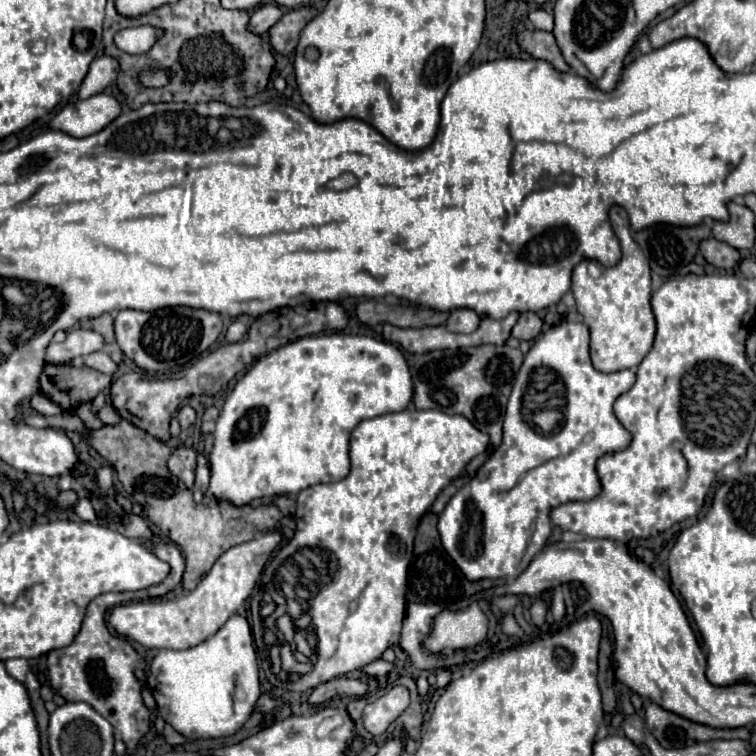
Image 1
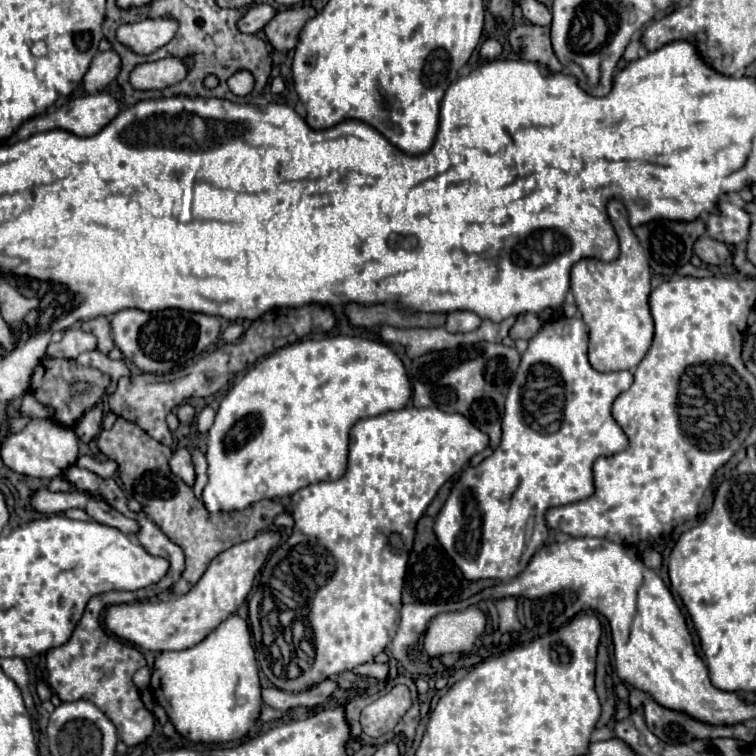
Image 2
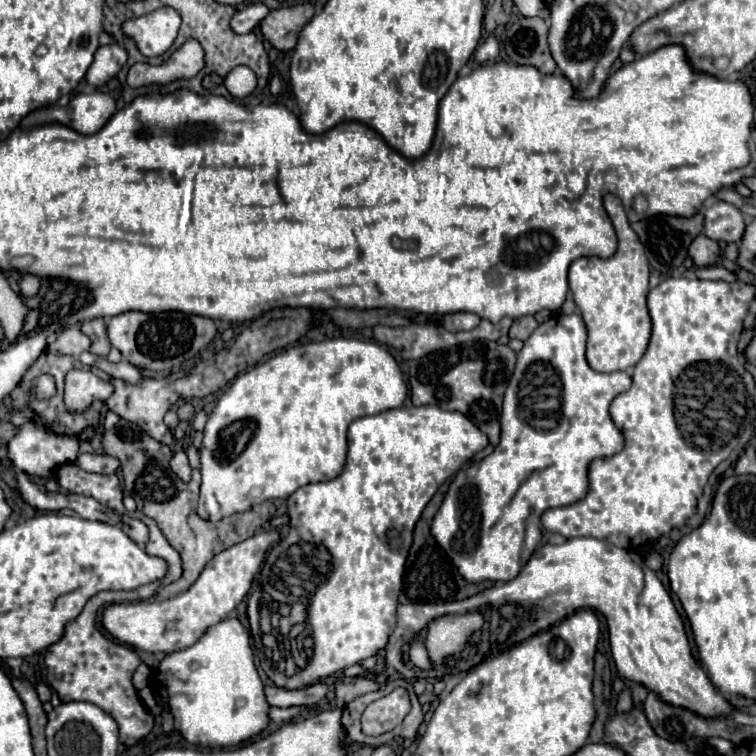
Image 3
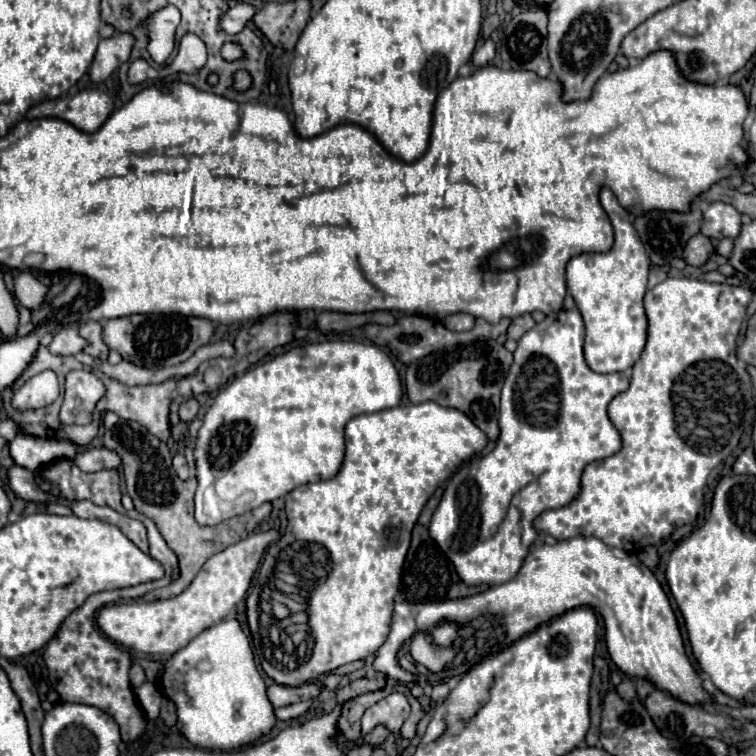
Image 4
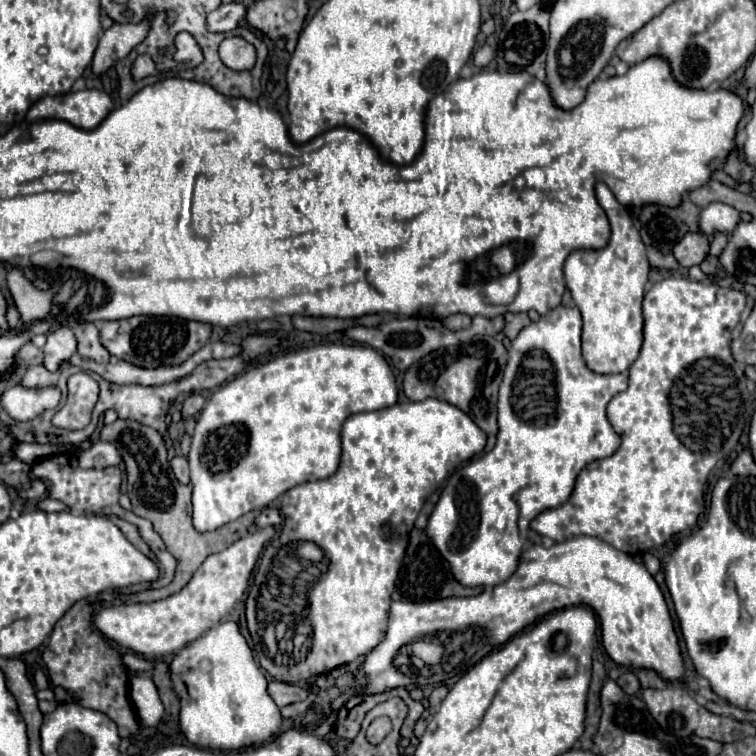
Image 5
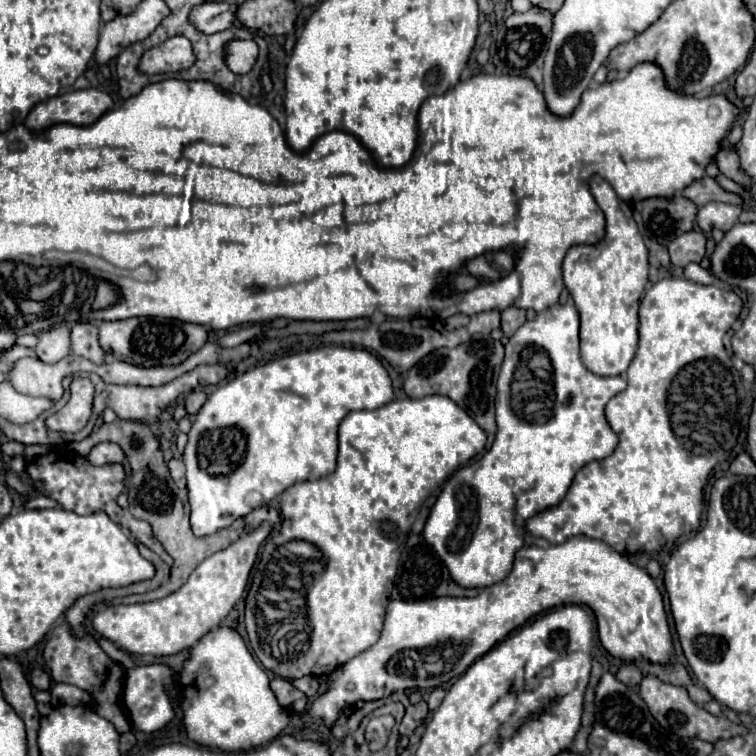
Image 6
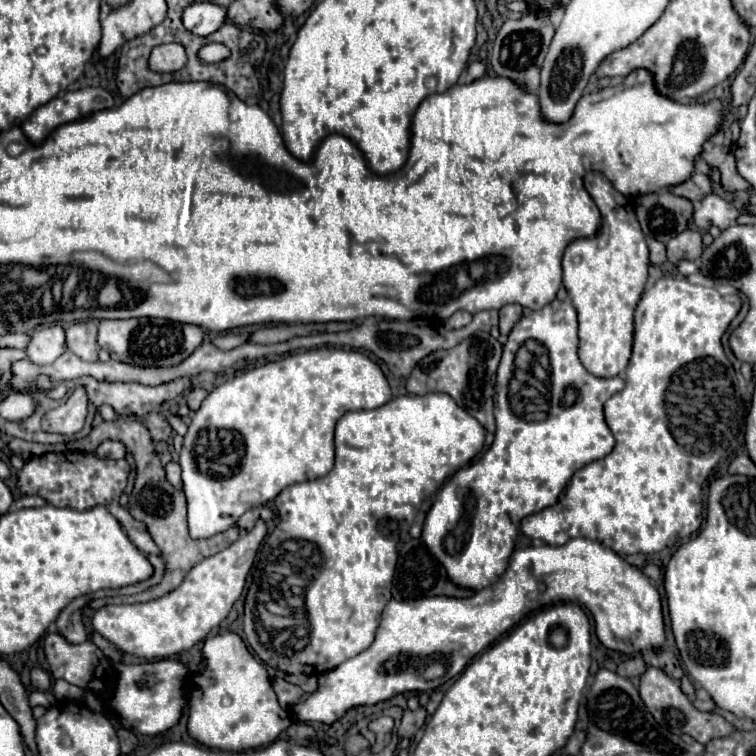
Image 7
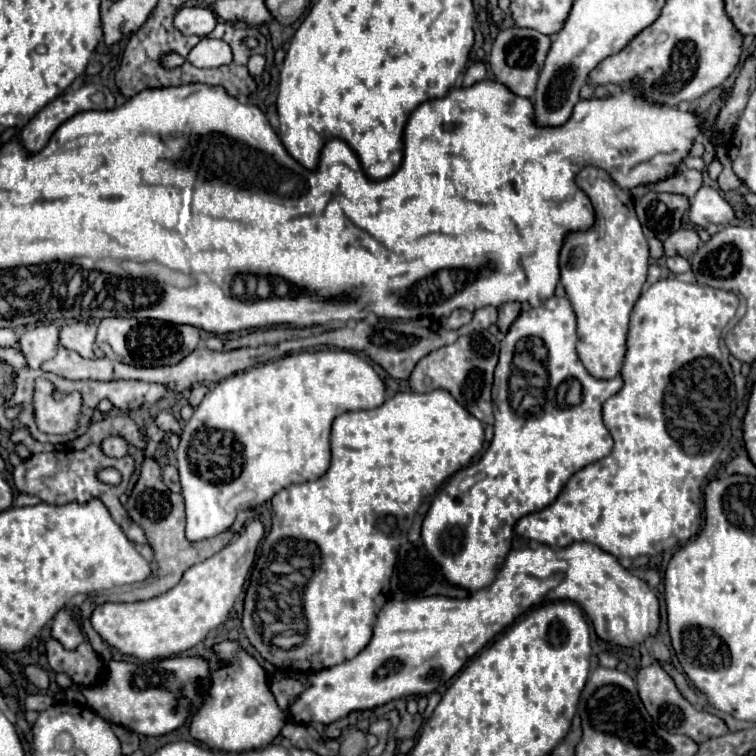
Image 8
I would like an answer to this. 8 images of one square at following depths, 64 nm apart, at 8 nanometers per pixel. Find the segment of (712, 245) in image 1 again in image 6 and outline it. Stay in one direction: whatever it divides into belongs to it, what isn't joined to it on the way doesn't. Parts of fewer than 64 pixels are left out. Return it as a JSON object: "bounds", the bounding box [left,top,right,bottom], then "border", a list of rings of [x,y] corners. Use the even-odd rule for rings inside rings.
{"bounds":[668,230,706,266],"border":[[[690,230],[668,244],[670,262],[674,266],[686,266],[690,262],[700,262],[706,254],[706,236],[700,230]]]}

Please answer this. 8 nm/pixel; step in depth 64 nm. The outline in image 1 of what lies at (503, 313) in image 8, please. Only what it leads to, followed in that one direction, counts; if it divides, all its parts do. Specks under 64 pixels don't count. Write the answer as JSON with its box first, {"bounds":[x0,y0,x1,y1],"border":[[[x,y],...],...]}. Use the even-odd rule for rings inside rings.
{"bounds":[512,312,542,340],"border":[[[522,312],[516,326],[512,328],[512,336],[518,340],[534,340],[542,332],[542,320],[536,312]]]}

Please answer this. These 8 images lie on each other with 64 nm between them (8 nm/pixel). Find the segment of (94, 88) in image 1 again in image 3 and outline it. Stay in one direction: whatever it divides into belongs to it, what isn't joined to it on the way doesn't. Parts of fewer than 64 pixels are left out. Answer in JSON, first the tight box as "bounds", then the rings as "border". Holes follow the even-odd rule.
{"bounds":[86,44,128,86],"border":[[[104,44],[96,50],[94,54],[94,62],[86,72],[86,80],[92,86],[104,86],[110,78],[114,78],[120,68],[126,64],[128,60],[128,52],[124,50],[124,46],[118,44]]]}

